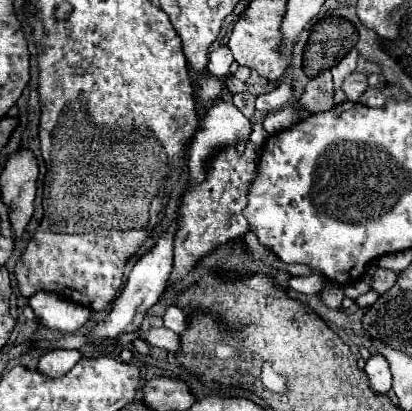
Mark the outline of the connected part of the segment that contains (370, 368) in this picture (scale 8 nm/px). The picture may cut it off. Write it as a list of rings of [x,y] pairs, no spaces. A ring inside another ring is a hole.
[[[372,356],[366,362],[366,374],[370,378],[370,388],[378,394],[386,394],[392,386],[392,374],[390,374],[390,366],[386,362],[384,356]]]

